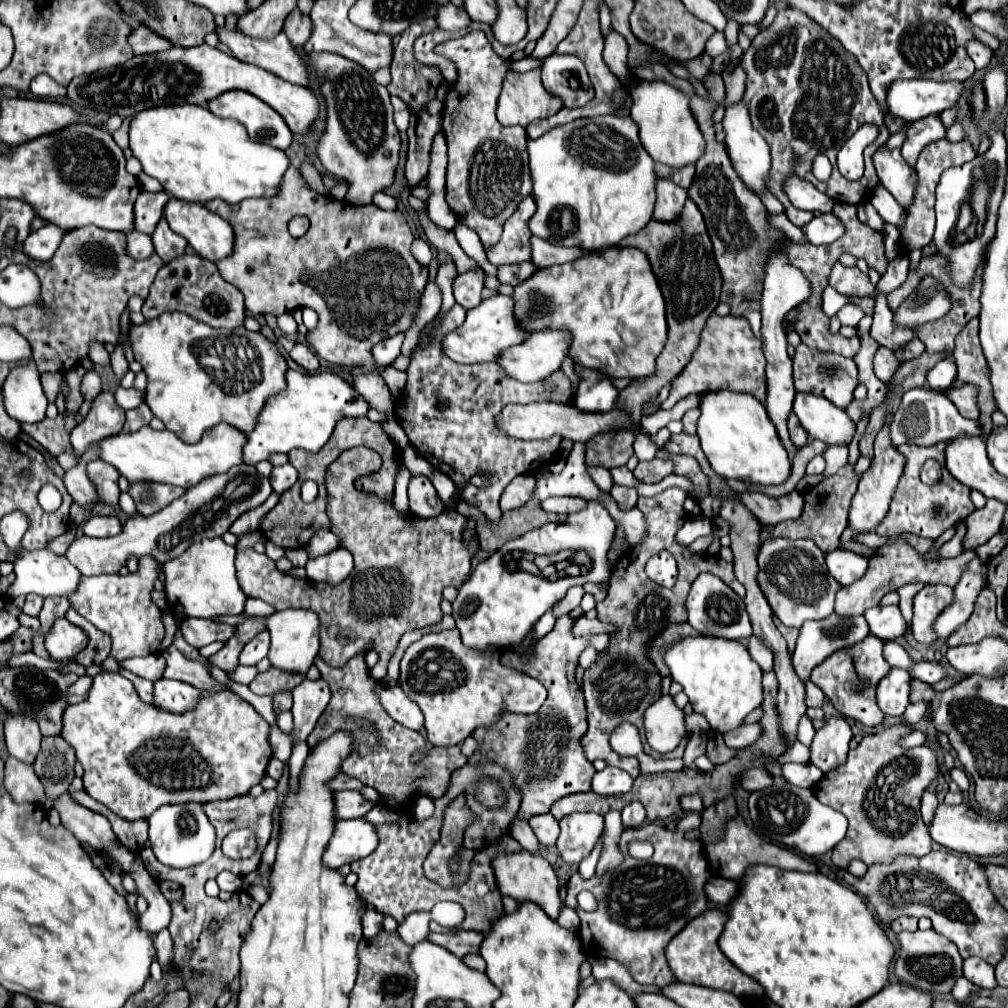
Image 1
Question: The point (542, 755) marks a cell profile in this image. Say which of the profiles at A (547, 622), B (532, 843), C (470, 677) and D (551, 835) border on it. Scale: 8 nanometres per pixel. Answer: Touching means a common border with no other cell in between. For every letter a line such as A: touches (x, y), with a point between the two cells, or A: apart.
A: touches (545, 635)
B: touches (522, 818)
C: touches (511, 711)
D: touches (539, 814)

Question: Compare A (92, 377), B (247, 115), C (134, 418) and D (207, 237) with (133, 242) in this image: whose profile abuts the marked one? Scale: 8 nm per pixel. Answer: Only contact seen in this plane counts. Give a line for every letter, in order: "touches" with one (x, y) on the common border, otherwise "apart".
A: apart
B: apart
C: apart
D: apart

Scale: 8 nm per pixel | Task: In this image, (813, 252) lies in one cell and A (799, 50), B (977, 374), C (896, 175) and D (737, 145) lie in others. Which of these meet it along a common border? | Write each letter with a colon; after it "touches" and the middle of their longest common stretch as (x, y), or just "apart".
A: touches (846, 202)
B: apart
C: apart
D: touches (737, 171)

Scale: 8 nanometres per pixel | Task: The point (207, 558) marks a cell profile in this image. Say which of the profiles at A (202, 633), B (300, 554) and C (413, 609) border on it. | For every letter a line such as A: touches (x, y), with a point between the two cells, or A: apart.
A: touches (198, 617)
B: apart
C: touches (237, 577)

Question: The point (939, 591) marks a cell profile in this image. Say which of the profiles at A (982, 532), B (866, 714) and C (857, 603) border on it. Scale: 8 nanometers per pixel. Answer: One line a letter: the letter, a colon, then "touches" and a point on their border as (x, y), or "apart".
A: apart
B: apart
C: touches (941, 584)

